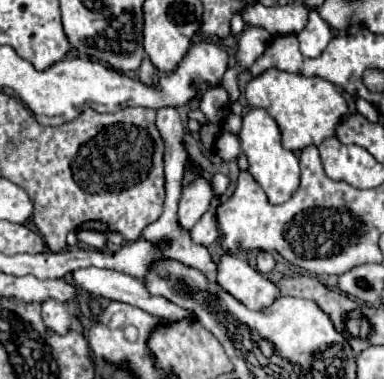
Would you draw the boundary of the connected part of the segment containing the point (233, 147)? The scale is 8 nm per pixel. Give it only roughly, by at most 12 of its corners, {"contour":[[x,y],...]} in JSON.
{"contour":[[223,131],[215,153],[223,161],[235,161],[241,153],[239,137]]}

